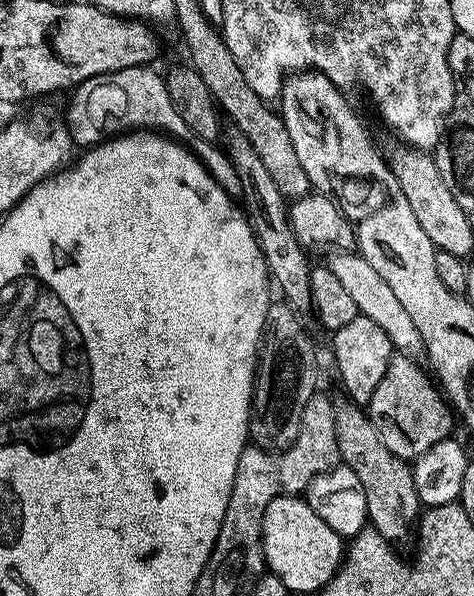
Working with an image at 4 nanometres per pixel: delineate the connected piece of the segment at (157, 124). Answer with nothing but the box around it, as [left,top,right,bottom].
[66,65,193,146]

